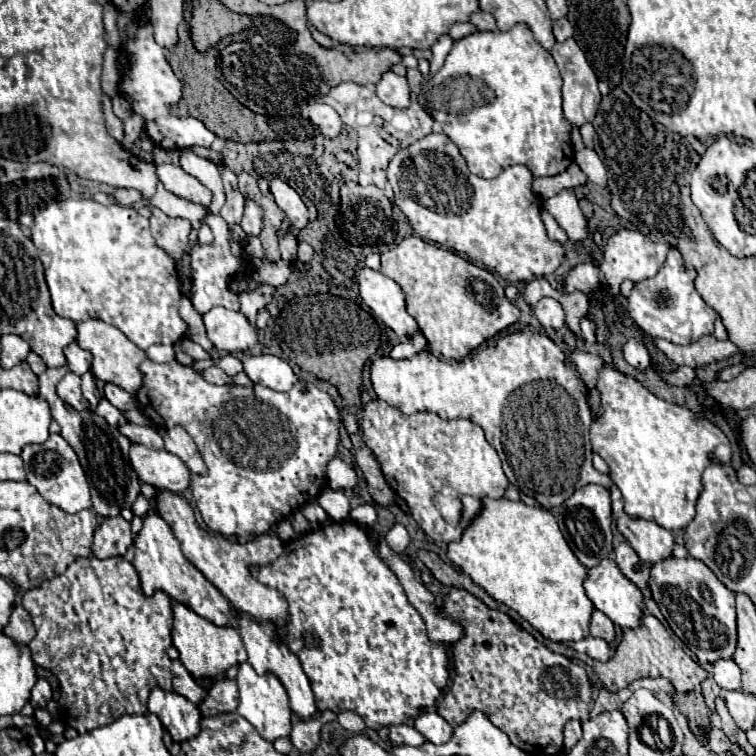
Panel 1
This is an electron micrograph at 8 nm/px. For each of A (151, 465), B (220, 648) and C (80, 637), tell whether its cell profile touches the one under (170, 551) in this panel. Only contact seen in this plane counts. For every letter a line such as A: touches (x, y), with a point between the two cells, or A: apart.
A: apart
B: touches (200, 614)
C: touches (141, 586)

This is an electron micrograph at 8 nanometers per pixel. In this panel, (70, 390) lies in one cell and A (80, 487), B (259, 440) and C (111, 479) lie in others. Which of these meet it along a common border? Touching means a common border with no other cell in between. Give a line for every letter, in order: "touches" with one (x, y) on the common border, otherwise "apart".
A: apart
B: apart
C: touches (65, 400)

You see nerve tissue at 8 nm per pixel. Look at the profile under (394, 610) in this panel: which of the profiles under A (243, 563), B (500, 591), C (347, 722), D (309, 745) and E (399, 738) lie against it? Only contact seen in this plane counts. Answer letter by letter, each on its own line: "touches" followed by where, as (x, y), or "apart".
A: touches (284, 598)
B: apart
C: touches (356, 714)
D: touches (328, 710)
E: touches (400, 723)

